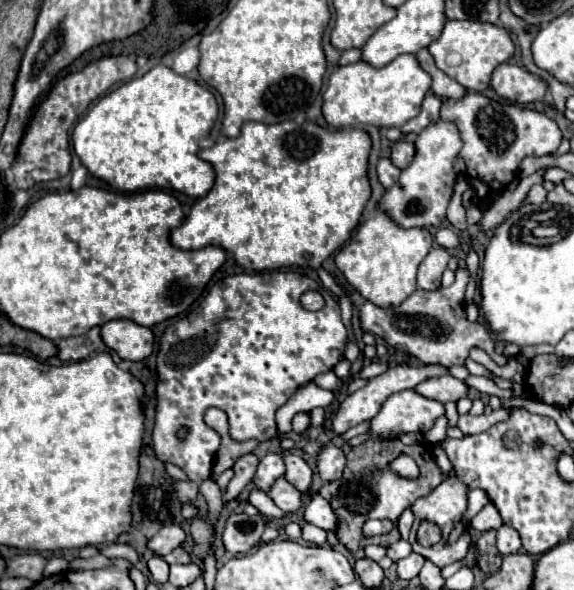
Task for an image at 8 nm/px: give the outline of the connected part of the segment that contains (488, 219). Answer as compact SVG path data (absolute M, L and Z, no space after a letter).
M538 169L536 173L532 173L528 177L522 177L514 191L504 191L502 195L498 195L496 201L492 203L492 207L482 215L482 221L480 221L482 231L498 227L516 207L520 207L520 203L526 197L528 189L536 183L544 183L544 173L546 173L546 169Z

